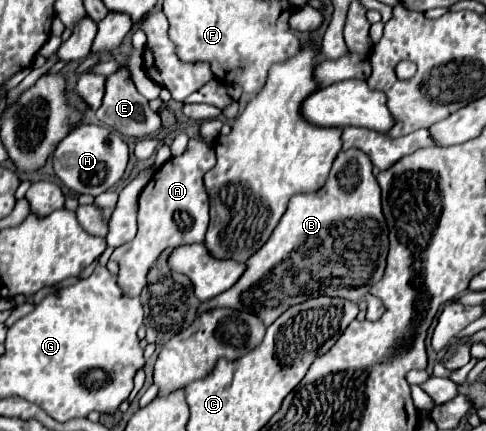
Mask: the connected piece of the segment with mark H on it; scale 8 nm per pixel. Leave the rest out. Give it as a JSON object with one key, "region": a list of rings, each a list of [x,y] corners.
{"region":[[[80,124],[58,144],[58,148],[52,154],[52,164],[56,176],[70,190],[78,194],[98,196],[110,190],[122,178],[128,164],[128,146],[116,132],[110,132],[104,126]]]}

